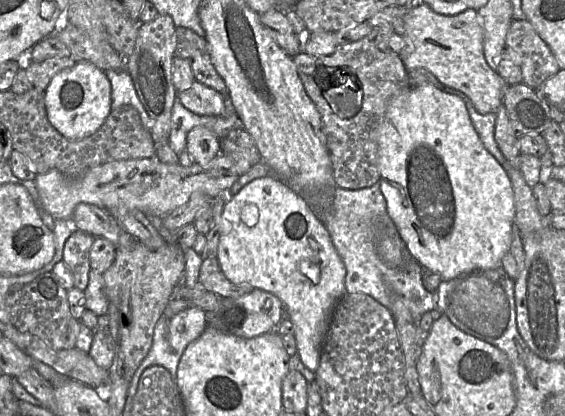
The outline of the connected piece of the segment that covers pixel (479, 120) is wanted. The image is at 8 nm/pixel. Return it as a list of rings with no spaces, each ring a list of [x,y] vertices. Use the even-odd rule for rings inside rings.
[[[440,81],[432,83],[437,89],[460,97],[469,112],[471,121],[485,148],[496,158],[501,166],[504,166],[506,158],[495,140],[496,113],[481,114],[473,106],[471,99],[461,91],[448,87]]]

